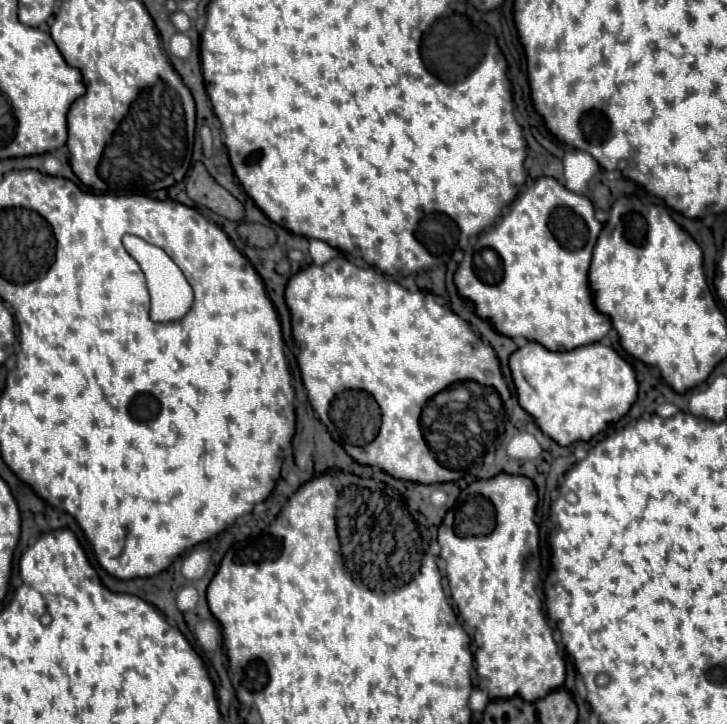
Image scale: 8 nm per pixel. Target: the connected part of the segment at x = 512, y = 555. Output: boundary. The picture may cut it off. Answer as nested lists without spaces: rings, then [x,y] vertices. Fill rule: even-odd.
[[[510,476],[508,482],[474,482],[470,484],[460,498],[456,500],[454,508],[450,508],[444,516],[444,522],[438,530],[438,544],[440,544],[440,558],[446,562],[446,576],[450,584],[452,600],[458,606],[458,612],[464,624],[474,628],[472,638],[480,650],[476,650],[476,672],[480,682],[488,688],[488,696],[492,700],[506,700],[520,696],[526,702],[536,702],[546,694],[554,692],[558,686],[564,684],[566,668],[564,660],[558,654],[558,646],[552,638],[552,630],[546,624],[542,614],[542,596],[538,592],[540,586],[540,546],[538,546],[538,526],[534,524],[536,512],[536,486],[528,478]],[[490,488],[504,488],[504,496],[494,492],[486,496]]]

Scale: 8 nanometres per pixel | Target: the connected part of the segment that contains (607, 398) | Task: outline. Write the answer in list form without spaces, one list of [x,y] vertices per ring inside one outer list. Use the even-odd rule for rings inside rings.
[[[528,342],[510,356],[508,366],[518,404],[560,446],[588,442],[608,424],[618,422],[638,396],[632,366],[616,350],[598,342],[570,352],[550,352],[536,342]]]

